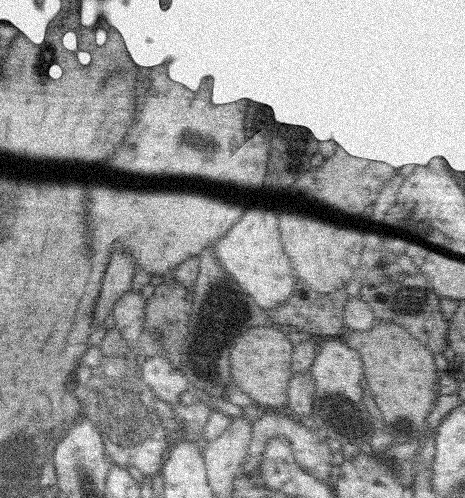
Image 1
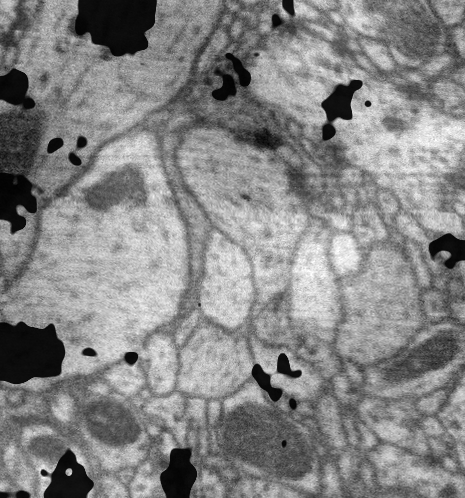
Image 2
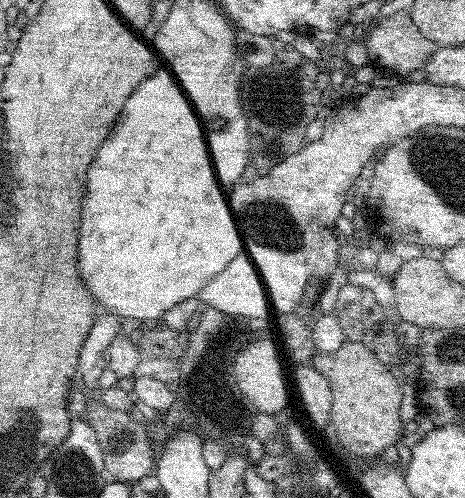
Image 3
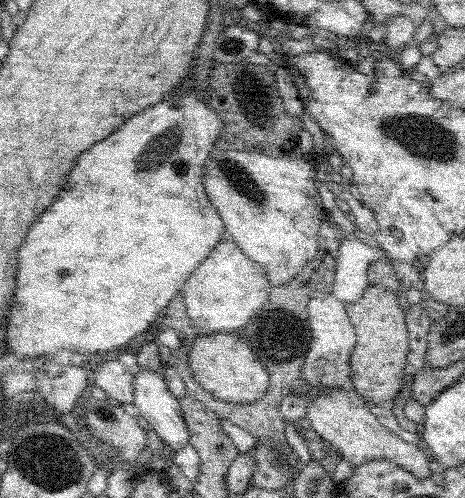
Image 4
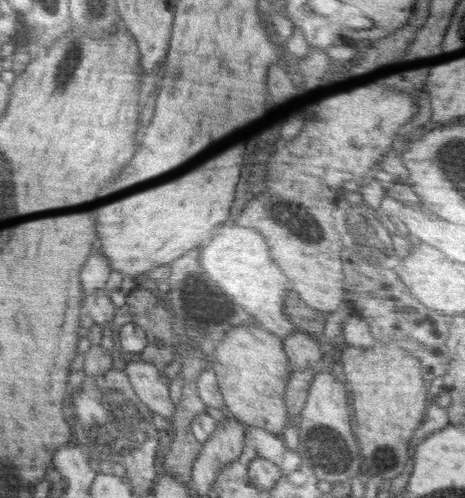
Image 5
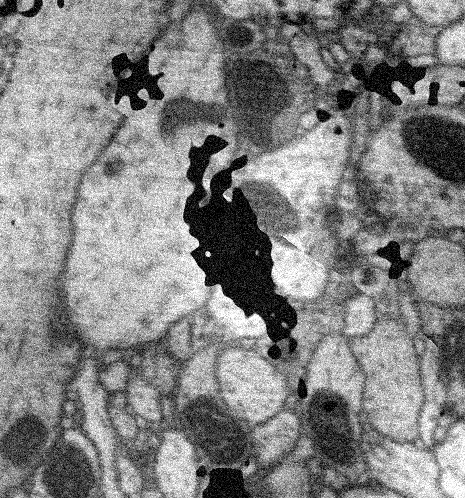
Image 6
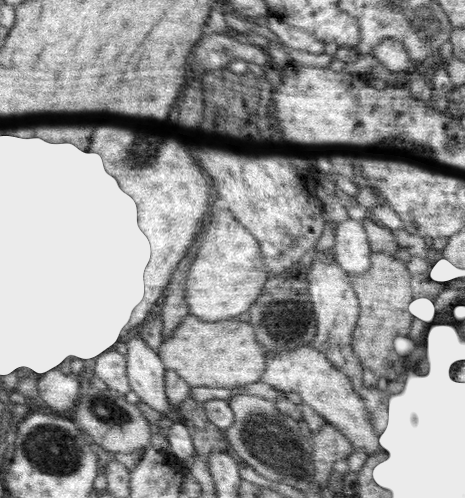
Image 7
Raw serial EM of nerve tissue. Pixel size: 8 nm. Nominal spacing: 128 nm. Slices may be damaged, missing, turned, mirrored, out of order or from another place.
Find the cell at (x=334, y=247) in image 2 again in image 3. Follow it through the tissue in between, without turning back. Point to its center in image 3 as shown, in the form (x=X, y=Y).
(x=329, y=334)

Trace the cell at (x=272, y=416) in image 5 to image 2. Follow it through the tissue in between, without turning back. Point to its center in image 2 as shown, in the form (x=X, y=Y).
(x=210, y=363)

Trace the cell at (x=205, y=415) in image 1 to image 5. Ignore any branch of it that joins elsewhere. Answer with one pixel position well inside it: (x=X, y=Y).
(x=185, y=446)

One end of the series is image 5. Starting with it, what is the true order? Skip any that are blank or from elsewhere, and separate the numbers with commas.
5, 1, 3, 6, 4, 7, 2

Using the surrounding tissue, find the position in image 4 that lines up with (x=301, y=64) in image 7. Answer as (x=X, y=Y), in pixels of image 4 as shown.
(x=298, y=48)

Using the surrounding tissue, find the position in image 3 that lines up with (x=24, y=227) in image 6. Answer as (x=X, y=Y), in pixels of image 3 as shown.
(x=27, y=212)

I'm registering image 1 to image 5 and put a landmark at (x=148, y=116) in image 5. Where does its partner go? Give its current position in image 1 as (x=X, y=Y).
(x=125, y=130)

